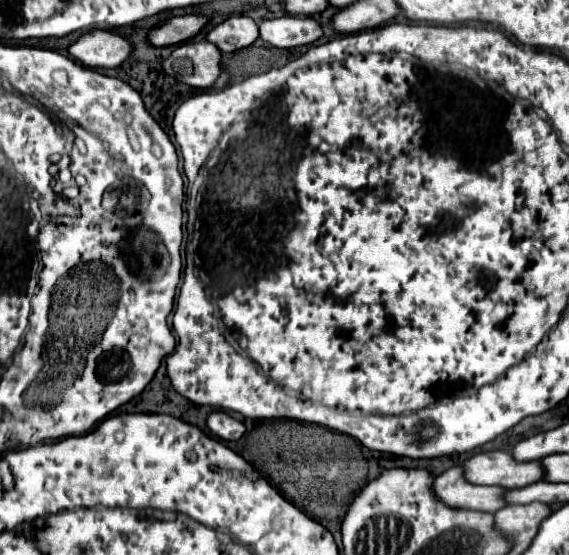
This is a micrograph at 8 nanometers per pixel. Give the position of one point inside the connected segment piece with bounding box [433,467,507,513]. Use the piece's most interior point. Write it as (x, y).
(449, 486)

